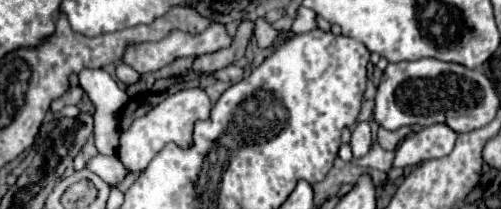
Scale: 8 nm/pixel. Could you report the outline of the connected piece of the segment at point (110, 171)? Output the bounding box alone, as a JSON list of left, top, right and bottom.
[86,155,128,185]

